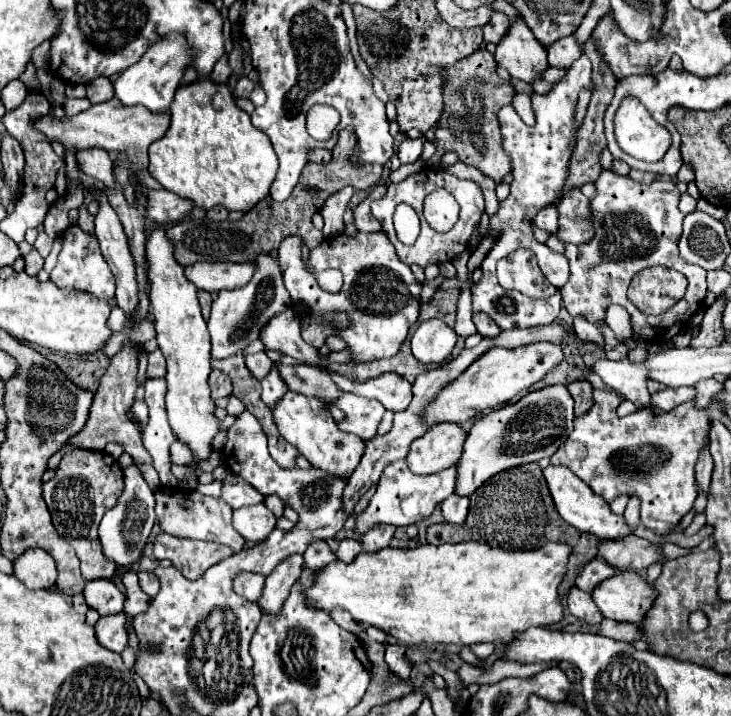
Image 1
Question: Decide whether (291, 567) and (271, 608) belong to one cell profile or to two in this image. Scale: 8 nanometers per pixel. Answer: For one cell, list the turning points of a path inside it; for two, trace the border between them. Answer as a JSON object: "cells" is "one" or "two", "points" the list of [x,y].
{"cells":"one","points":[[283,588]]}

